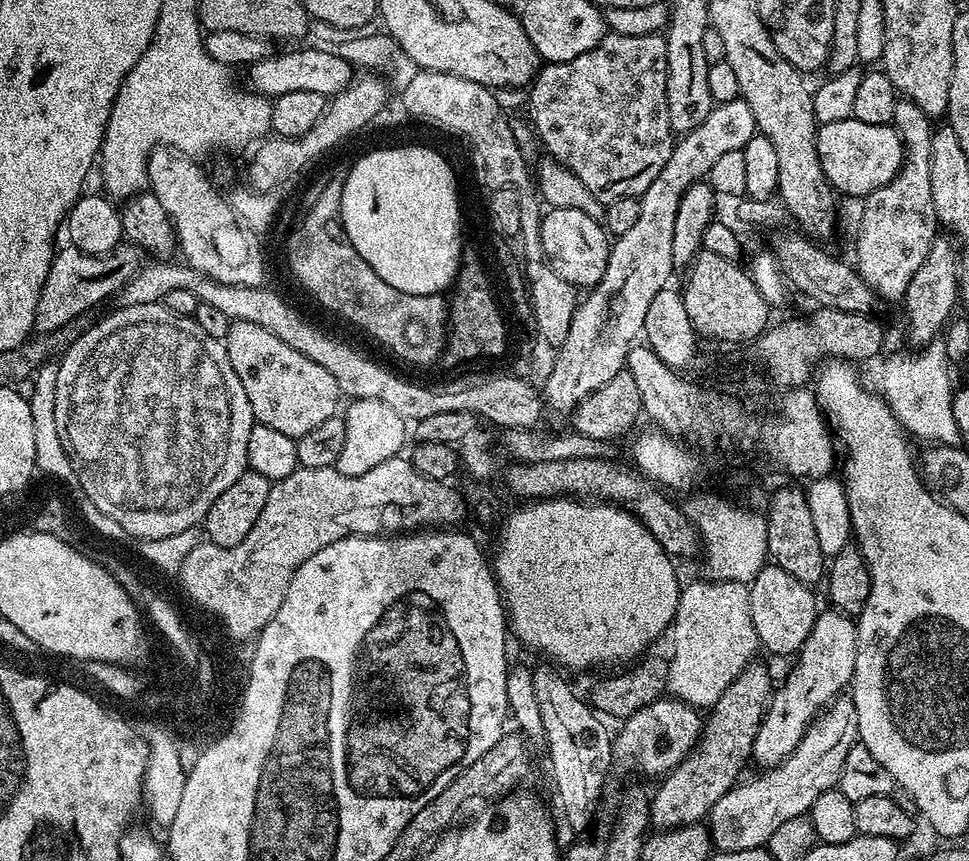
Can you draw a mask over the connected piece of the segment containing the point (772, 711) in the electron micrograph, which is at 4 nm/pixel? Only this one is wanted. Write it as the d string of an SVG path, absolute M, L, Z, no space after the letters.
M839 610L821 611L795 657L796 665L788 672L784 685L773 691L768 711L754 738L752 760L767 770L784 760L798 744L809 724L837 696L851 685L856 657L856 620Z

